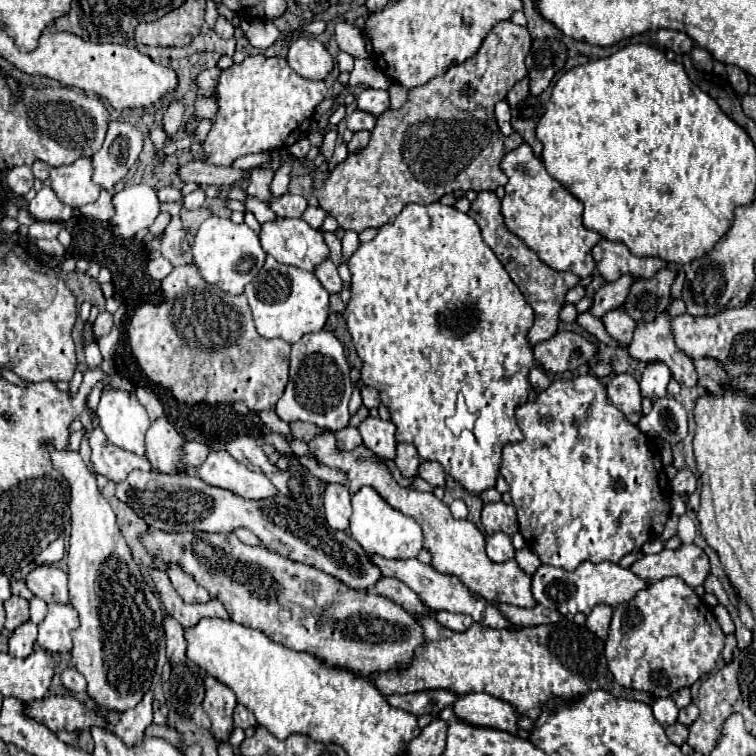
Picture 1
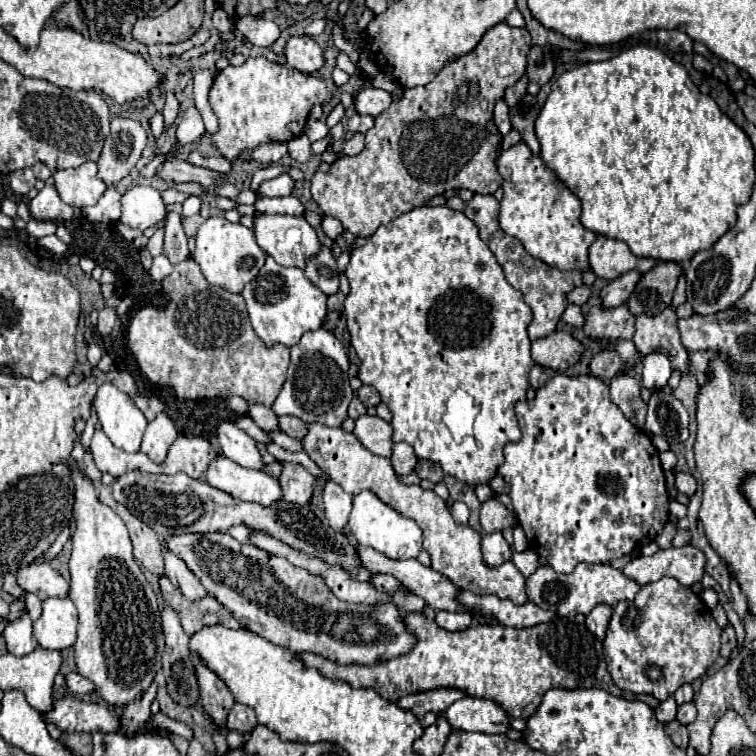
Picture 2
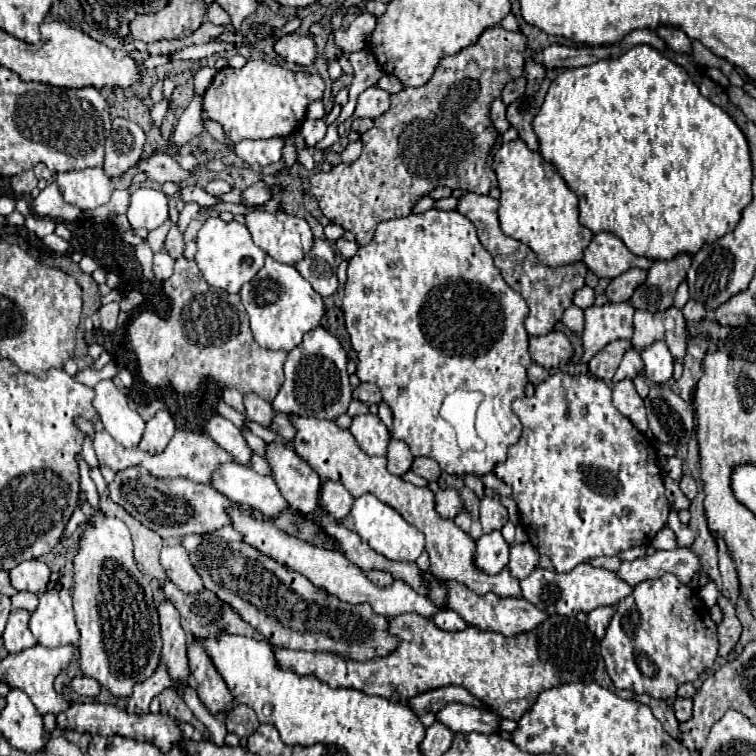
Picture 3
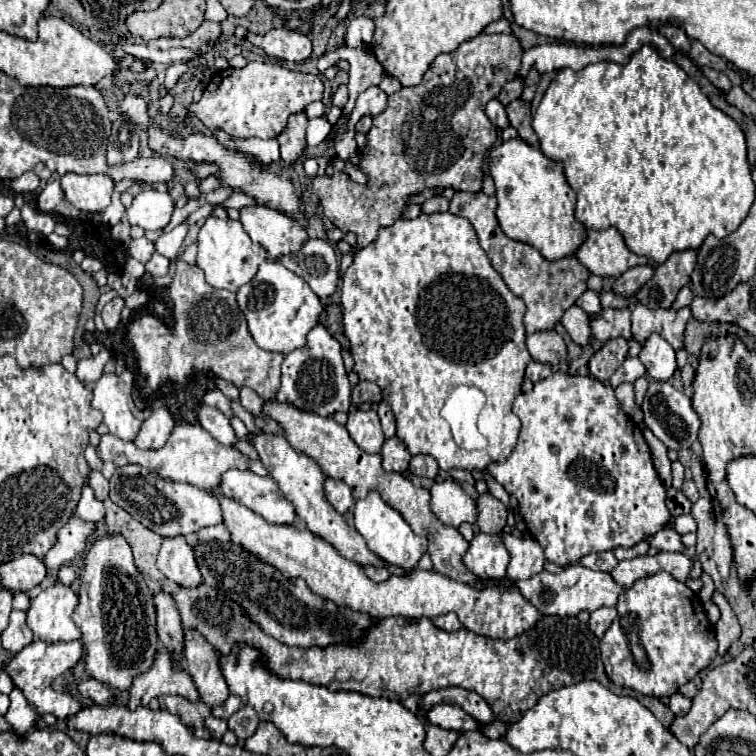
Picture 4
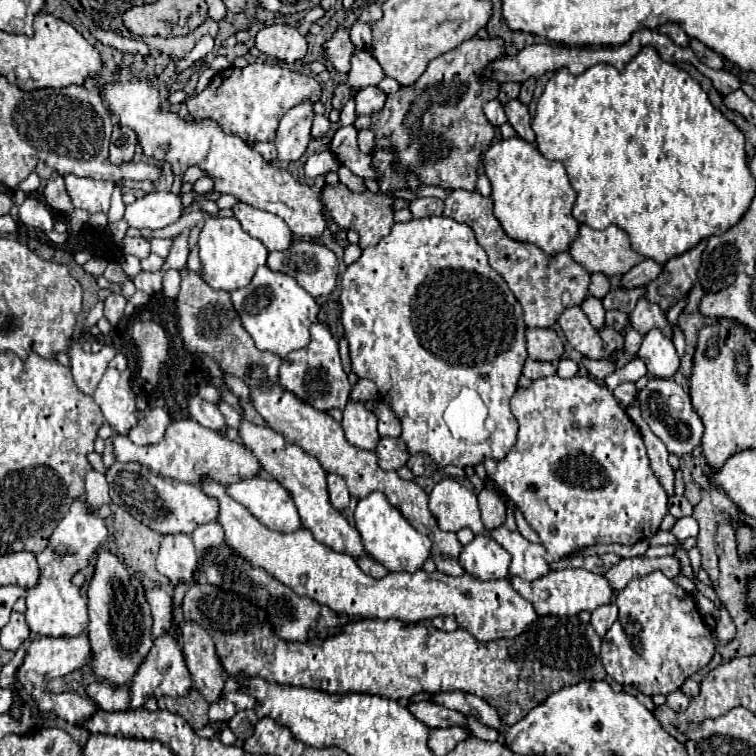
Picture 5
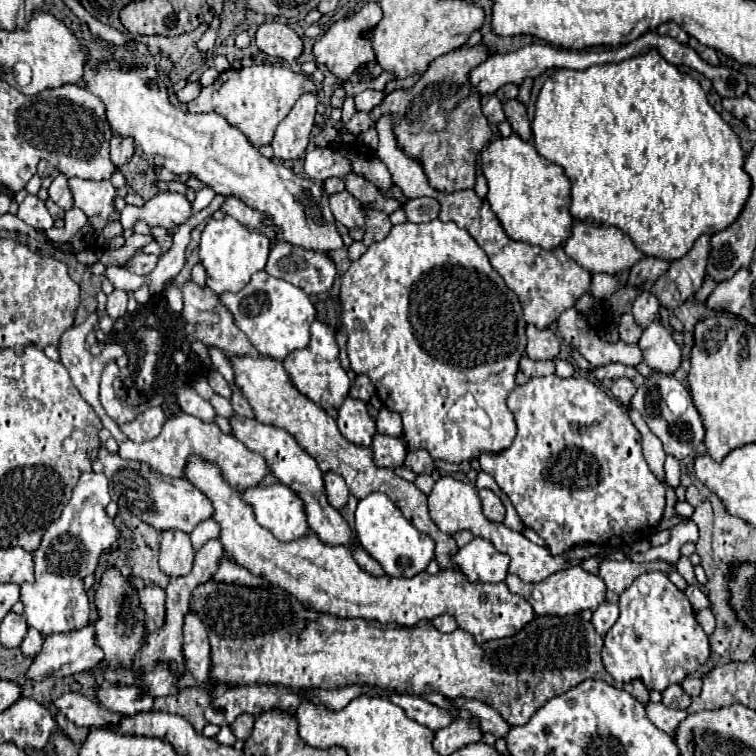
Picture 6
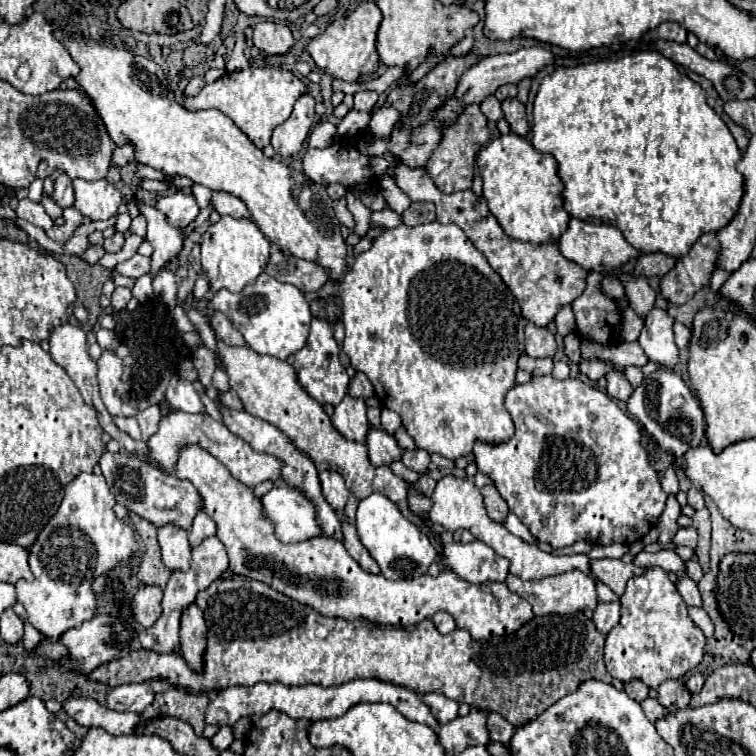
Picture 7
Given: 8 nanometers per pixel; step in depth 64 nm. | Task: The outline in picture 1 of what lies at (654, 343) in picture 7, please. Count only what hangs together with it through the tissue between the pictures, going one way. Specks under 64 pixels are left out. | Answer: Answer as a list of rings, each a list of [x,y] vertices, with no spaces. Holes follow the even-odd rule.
[[[660,362],[648,364],[644,374],[642,374],[642,378],[640,378],[640,392],[642,392],[642,396],[646,396],[652,402],[656,402],[658,398],[664,398],[668,394],[666,392],[668,382],[670,382],[668,366],[664,366]]]

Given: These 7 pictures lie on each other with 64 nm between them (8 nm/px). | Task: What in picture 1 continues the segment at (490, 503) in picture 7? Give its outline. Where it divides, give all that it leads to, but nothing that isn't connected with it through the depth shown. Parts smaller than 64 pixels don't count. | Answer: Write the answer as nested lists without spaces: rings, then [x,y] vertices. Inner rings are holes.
[[[504,502],[486,504],[482,510],[482,526],[488,536],[494,532],[504,532],[504,534],[512,536],[514,532],[518,532],[516,508],[512,504],[504,504]]]

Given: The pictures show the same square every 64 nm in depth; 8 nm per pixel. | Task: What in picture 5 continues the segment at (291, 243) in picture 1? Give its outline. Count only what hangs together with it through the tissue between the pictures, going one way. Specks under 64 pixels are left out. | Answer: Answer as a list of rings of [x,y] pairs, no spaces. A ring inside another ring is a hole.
[[[238,202],[234,206],[234,218],[252,238],[258,238],[270,252],[288,250],[296,240],[296,236],[292,236],[292,230],[288,228],[288,224],[284,224],[284,220],[250,204]]]

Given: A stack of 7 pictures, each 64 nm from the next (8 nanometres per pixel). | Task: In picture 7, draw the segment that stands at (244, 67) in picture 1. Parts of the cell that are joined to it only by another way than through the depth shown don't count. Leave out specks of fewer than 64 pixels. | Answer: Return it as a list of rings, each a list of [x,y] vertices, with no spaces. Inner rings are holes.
[[[250,66],[246,70],[226,72],[212,84],[206,84],[202,92],[194,98],[184,100],[184,108],[188,110],[210,110],[216,108],[224,112],[258,148],[270,144],[272,130],[288,120],[294,102],[308,90],[306,82],[294,76],[290,70],[274,68],[274,66]]]

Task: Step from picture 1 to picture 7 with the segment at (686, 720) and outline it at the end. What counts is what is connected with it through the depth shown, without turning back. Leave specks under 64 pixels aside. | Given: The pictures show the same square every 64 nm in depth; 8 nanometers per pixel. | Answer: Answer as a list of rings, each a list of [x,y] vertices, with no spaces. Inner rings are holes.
[[[666,680],[658,688],[658,702],[666,708],[688,708],[690,704],[690,692],[686,686],[678,680]]]

